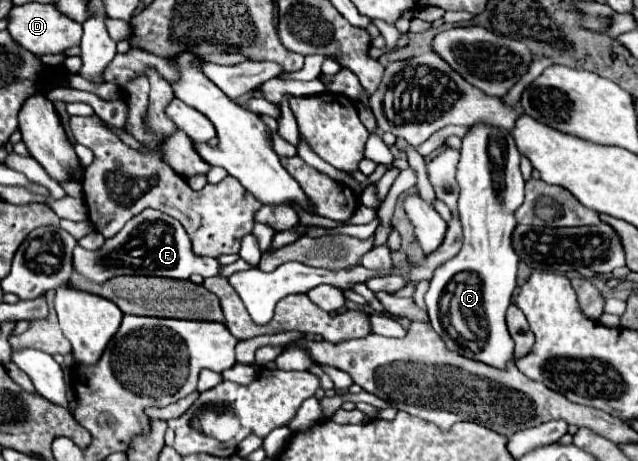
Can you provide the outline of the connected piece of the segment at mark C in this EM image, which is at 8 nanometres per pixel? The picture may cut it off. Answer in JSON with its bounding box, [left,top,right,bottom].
[425,122,525,368]

